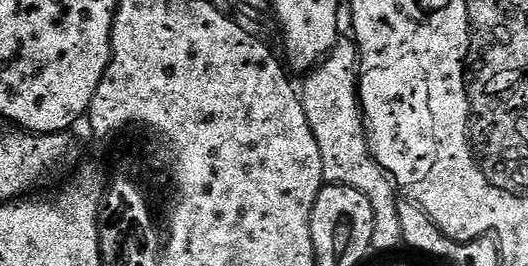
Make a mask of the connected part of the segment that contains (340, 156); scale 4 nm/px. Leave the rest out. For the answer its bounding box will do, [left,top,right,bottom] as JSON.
[300,37,403,250]

